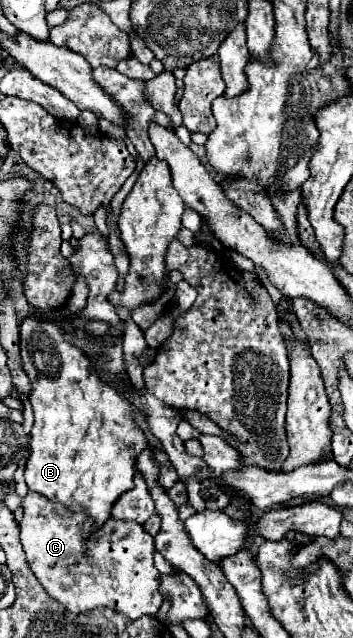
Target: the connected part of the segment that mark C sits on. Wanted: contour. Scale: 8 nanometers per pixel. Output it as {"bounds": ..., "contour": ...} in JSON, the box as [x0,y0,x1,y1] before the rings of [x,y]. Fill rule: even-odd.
{"bounds":[20,494,164,620],"contour":[[[38,494],[24,498],[24,518],[20,522],[22,546],[34,576],[54,600],[76,614],[108,606],[132,620],[144,614],[154,616],[164,600],[160,592],[160,572],[154,568],[154,538],[138,522],[110,518],[100,532],[92,534],[86,560],[84,554],[80,554],[86,532],[88,526],[84,526],[80,514],[64,514],[56,502],[48,502]]]}

